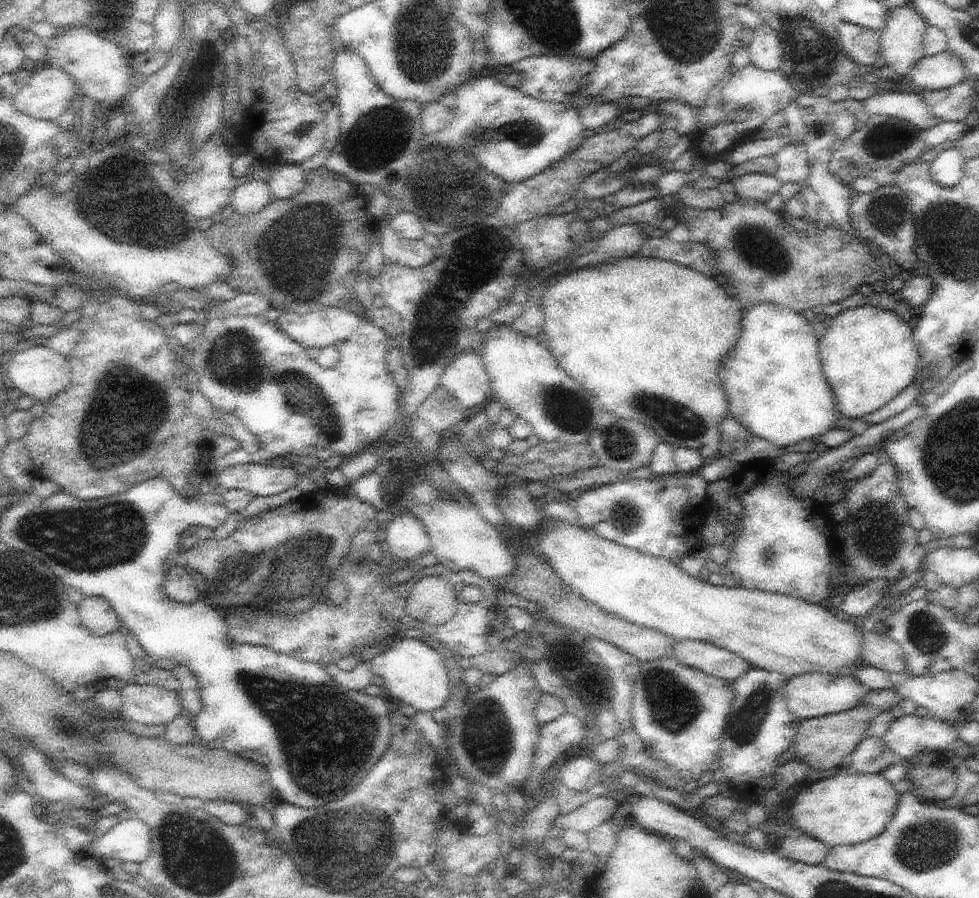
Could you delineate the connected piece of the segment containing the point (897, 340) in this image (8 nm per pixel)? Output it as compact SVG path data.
M869 304L843 310L827 320L827 332L819 340L819 356L825 378L835 392L839 414L849 420L871 416L885 404L891 404L893 398L915 382L919 368L913 322L905 322L895 312Z

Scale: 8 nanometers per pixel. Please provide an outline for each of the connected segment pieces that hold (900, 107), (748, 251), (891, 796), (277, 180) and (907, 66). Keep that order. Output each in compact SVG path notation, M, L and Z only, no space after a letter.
M883 92L869 96L863 104L865 118L871 116L893 116L911 122L921 132L935 126L939 118L929 112L929 106L917 94L899 94L899 92Z
M741 198L717 210L695 210L679 206L673 212L673 218L677 224L683 224L689 230L693 242L705 244L709 250L713 250L719 264L719 274L735 288L735 296L743 312L757 304L775 304L803 314L805 310L819 310L831 302L845 300L849 294L857 292L861 284L885 280L883 268L877 266L877 260L869 254L867 246L845 234L833 222L823 226L805 218L797 220L789 212L771 212L763 202Z
M839 770L829 778L813 782L813 786L793 798L795 802L789 808L789 814L795 828L831 848L857 846L881 836L897 812L899 796L901 794L883 778L883 774L855 774Z
M273 164L271 166L271 176L267 178L267 186L271 188L271 194L273 194L273 200L289 200L293 196L297 196L307 184L305 176L307 172L297 168L295 164L291 166L277 166Z
M907 4L889 10L885 28L881 30L881 64L887 64L893 74L907 76L911 68L925 58L923 38L929 24L917 14L917 10Z

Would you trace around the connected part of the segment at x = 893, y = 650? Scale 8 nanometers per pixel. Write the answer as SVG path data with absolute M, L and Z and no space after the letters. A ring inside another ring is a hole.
M873 630L863 636L863 662L889 674L911 676L905 652L887 634L877 636Z

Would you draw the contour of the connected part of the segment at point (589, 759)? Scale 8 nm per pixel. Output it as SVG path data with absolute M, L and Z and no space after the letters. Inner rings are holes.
M579 752L573 758L565 760L565 764L561 768L561 780L569 790L581 792L585 788L587 778L591 776L591 772L597 772L599 766L601 766L601 762L597 762L591 754Z

